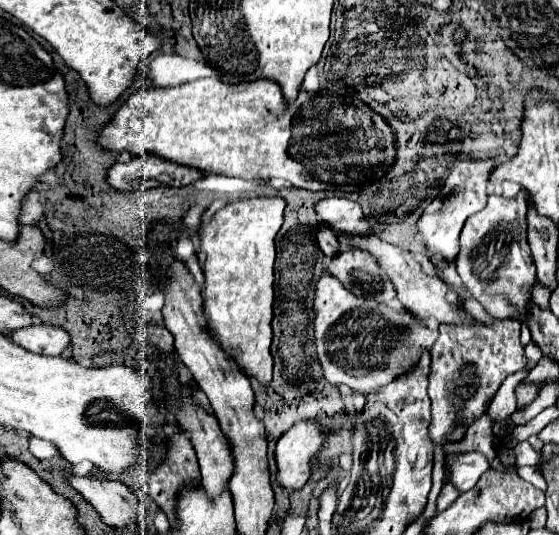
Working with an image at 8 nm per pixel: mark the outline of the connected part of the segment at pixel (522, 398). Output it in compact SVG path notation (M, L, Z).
M517 387L517 407L521 409L521 407L525 407L525 405L529 405L535 397L537 397L537 393L539 393L539 387Z

